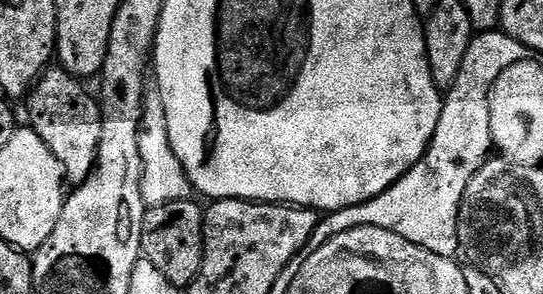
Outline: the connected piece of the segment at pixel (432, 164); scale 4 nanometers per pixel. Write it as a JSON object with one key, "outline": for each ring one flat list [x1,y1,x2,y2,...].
{"outline":[[481,31,474,36,471,47,467,47,467,59,463,59,463,67,459,67,459,79,444,94,439,123,435,127,433,140,429,142,429,150,421,156,421,161,415,163,396,183,375,199,340,209,337,213,322,216,318,220,315,231,308,243,310,250,328,246,329,240,343,233,345,229,358,229,364,225,374,225,397,233,403,239,444,257,453,253,453,213,457,213,457,201,461,198,461,189,465,189,465,181,469,181,469,173,479,164,477,145,487,141,489,137,489,90,492,89,499,75,507,67,522,57,525,45,519,43,504,31]]}

